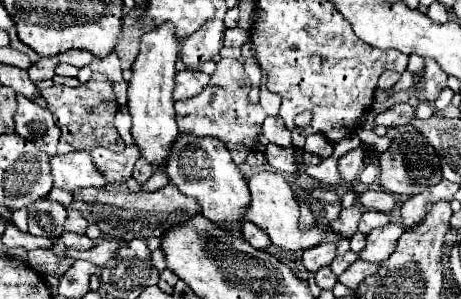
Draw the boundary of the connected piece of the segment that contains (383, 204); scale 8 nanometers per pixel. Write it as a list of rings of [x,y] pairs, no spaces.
[[[365,191],[359,195],[357,203],[363,209],[375,209],[375,211],[383,211],[383,213],[391,213],[395,209],[395,199],[385,193],[385,191]]]

